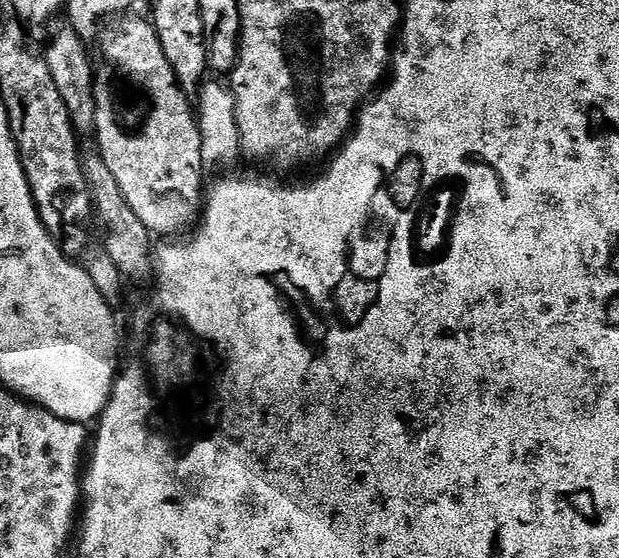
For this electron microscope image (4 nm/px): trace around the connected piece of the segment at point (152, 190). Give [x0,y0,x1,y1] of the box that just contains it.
[94,66,206,237]

